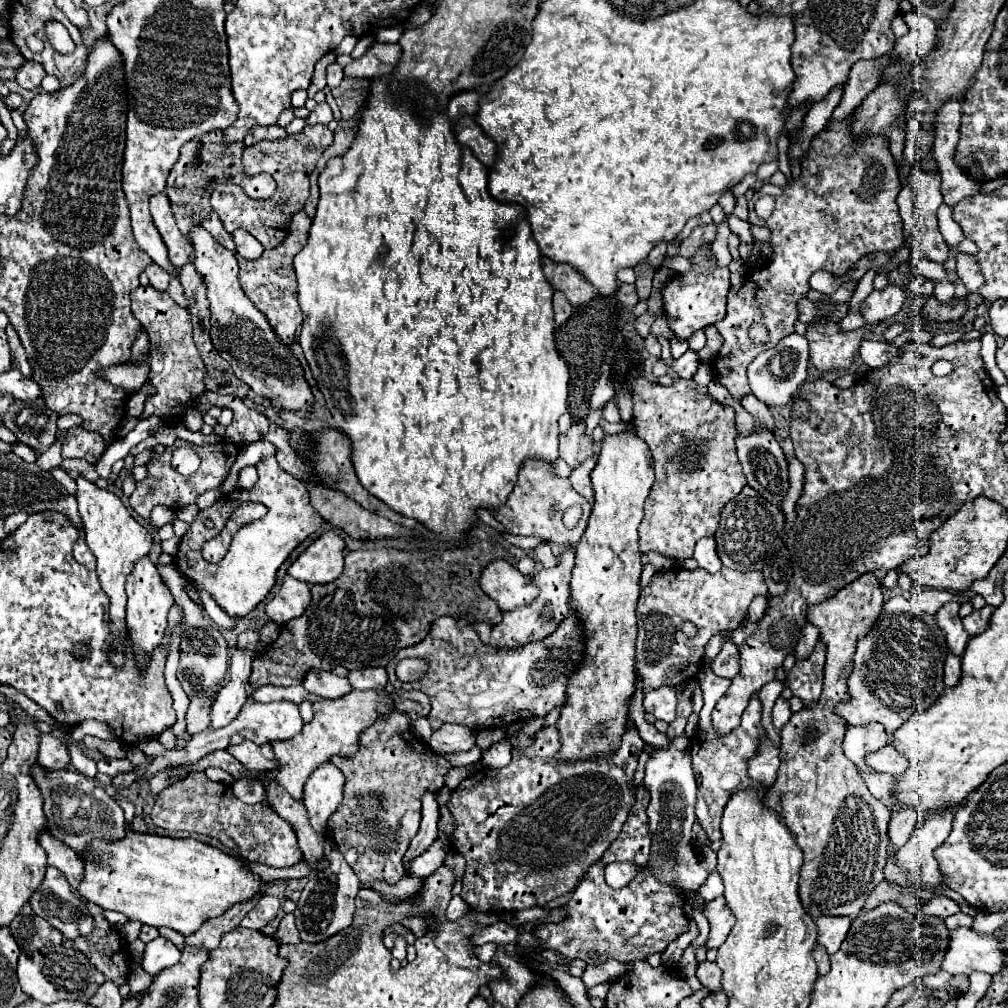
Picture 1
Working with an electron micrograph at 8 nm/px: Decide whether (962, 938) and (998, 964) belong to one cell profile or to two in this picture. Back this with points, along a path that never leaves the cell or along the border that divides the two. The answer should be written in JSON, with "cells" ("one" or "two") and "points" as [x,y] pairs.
{"cells":"one","points":[[983,951]]}

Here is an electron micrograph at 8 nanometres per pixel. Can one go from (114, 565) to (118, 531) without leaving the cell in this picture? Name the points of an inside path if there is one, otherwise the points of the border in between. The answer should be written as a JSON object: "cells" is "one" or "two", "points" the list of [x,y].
{"cells":"one","points":[[113,547]]}

